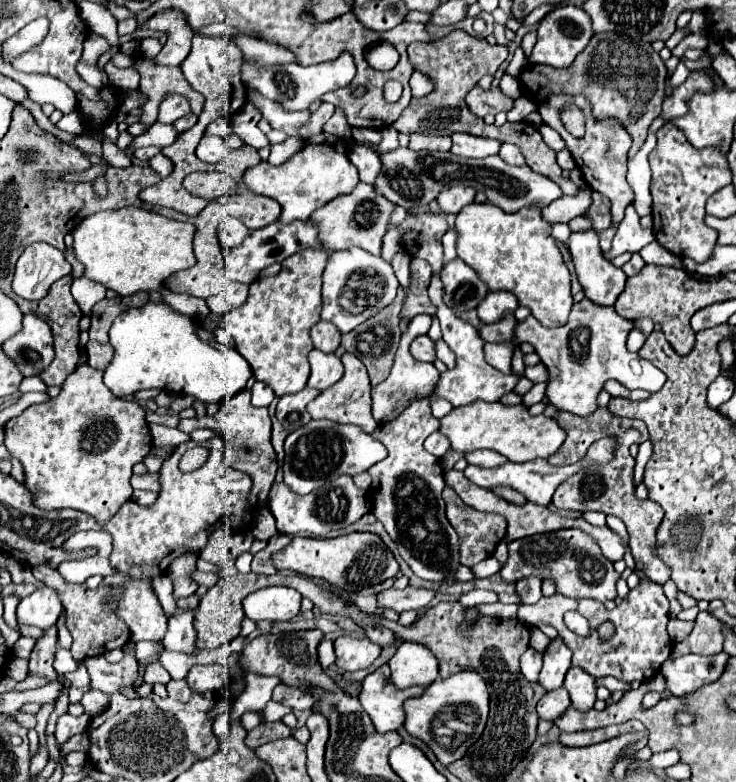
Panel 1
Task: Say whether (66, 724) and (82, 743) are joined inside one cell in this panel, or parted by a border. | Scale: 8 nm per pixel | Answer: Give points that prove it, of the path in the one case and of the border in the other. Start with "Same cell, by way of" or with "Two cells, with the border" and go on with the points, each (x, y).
Two cells, with the border (59, 750), (62, 747), (62, 745), (64, 745), (64, 743), (66, 743), (72, 736), (85, 732)

